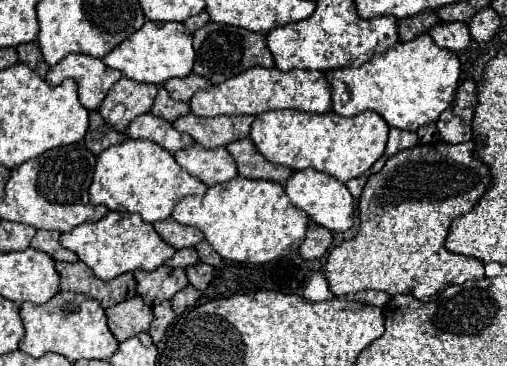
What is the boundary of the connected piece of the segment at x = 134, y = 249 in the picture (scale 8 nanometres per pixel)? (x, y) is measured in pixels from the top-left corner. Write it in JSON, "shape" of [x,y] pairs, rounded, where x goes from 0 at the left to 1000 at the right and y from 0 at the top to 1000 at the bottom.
{"shape":[[[217,577],[205,598],[189,609],[162,609],[138,637],[126,637],[118,648],[118,664],[122,675],[150,686],[158,713],[166,713],[185,740],[185,751],[205,768],[268,735],[304,740],[308,730],[339,708],[339,697],[347,691],[347,680],[323,664],[323,653],[316,653],[316,642],[308,637],[308,626],[284,598],[276,598],[276,587],[237,577]]]}

